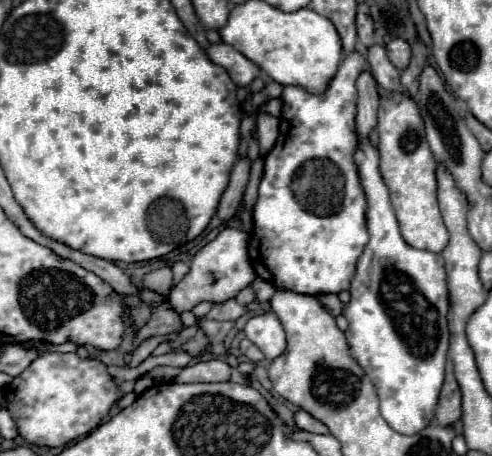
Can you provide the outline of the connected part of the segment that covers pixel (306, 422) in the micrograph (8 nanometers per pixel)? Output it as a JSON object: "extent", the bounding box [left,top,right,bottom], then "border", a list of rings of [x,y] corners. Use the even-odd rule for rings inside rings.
{"extent":[294,410,328,434],"border":[[[298,410],[298,412],[294,414],[294,422],[296,422],[296,426],[298,426],[300,430],[312,432],[312,434],[328,434],[328,428],[326,428],[322,422],[314,420],[314,418],[312,418],[308,412],[304,412],[304,410]]]}

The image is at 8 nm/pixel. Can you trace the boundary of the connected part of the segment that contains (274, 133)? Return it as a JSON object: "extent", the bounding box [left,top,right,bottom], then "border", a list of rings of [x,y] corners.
{"extent":[256,112,280,158],"border":[[[258,112],[256,138],[258,138],[258,146],[260,146],[260,156],[262,158],[272,150],[276,138],[278,138],[278,126],[280,126],[278,118],[274,118],[268,112]]]}

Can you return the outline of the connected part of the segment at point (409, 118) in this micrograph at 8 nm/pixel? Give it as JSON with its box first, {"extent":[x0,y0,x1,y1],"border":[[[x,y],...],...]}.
{"extent":[378,92,450,254],"border":[[[390,92],[386,98],[380,98],[378,134],[380,174],[388,186],[390,202],[398,218],[402,238],[414,248],[430,250],[436,254],[442,252],[450,236],[442,222],[436,200],[436,160],[428,148],[420,112],[410,96],[402,92]]]}

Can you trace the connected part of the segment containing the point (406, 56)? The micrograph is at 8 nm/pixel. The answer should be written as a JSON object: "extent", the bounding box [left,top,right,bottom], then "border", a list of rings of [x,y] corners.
{"extent":[386,38,410,70],"border":[[[394,38],[388,46],[386,46],[386,52],[388,52],[388,58],[390,58],[390,62],[398,68],[398,70],[404,70],[404,68],[408,68],[408,64],[410,64],[410,46],[404,42],[404,40],[400,40],[400,38]]]}

